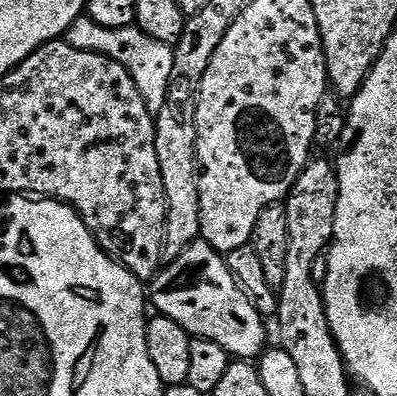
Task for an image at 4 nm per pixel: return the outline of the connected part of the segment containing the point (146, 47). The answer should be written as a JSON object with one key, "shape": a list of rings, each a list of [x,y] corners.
{"shape":[[[80,16],[68,27],[65,41],[72,47],[92,51],[120,63],[128,75],[132,75],[132,83],[140,91],[148,111],[155,115],[164,107],[170,90],[172,79],[172,63],[174,62],[174,45],[160,43],[160,39],[152,39],[152,35],[144,35],[144,31],[129,25],[128,27],[100,27],[88,16]]]}

